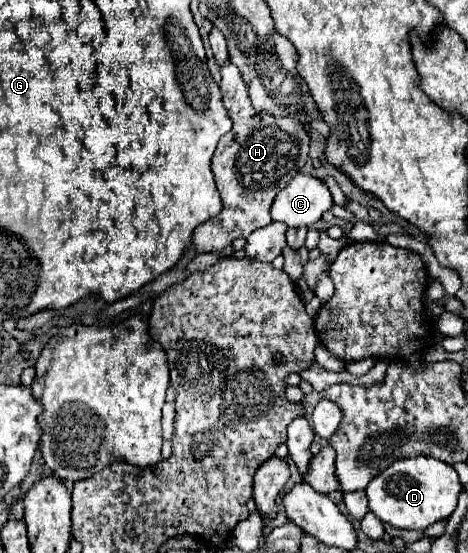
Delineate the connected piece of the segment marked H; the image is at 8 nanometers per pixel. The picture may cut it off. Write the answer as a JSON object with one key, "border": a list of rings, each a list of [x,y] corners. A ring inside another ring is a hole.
{"border":[[[225,61],[221,67],[219,89],[223,93],[223,105],[233,121],[233,129],[221,137],[213,155],[213,173],[223,199],[223,209],[213,221],[207,221],[193,231],[191,245],[197,253],[221,253],[233,239],[245,239],[251,231],[269,225],[273,197],[303,169],[309,153],[309,135],[297,121],[257,113],[253,109],[239,69],[231,61]]]}

